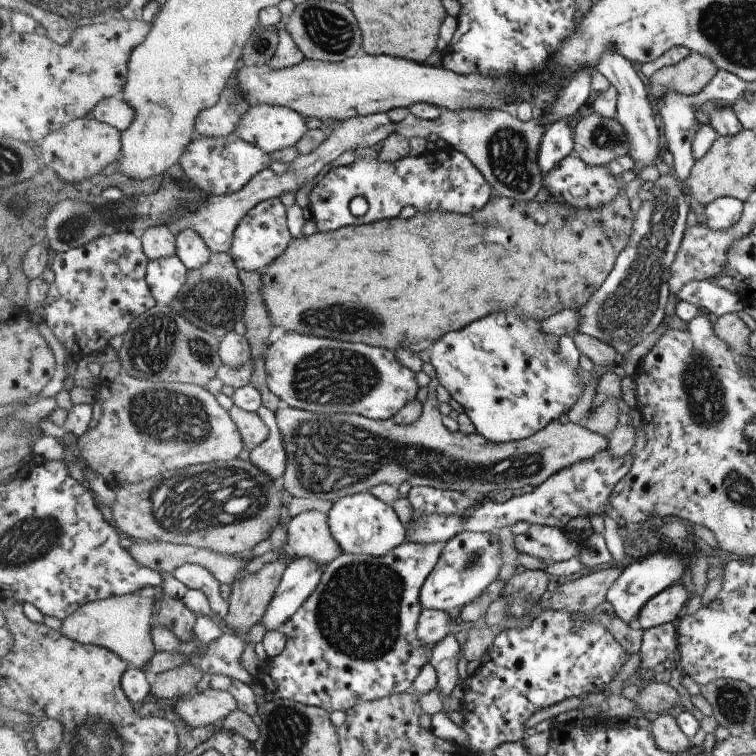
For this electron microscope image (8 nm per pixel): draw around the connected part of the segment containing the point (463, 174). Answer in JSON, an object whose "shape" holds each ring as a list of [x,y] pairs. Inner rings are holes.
{"shape":[[[431,149],[417,157],[408,156],[398,161],[383,161],[379,158],[369,160],[357,159],[345,167],[335,167],[329,176],[323,175],[312,189],[309,197],[309,216],[314,219],[323,232],[342,229],[353,224],[373,224],[381,220],[393,220],[401,214],[405,206],[413,206],[417,212],[445,211],[470,215],[478,213],[495,196],[491,183],[482,170],[461,151],[457,149]],[[362,196],[368,203],[368,211],[362,216],[351,212],[351,200]]]}

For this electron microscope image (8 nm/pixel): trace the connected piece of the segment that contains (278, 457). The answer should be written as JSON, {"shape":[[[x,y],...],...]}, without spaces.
{"shape":[[[263,405],[255,413],[266,422],[270,428],[270,435],[261,446],[250,452],[249,460],[264,470],[273,482],[282,481],[288,463],[288,450],[285,448],[284,438],[279,430],[276,412]]]}

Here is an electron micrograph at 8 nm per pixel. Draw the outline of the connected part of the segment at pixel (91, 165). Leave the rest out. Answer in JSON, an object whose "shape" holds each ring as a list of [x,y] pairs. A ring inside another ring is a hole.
{"shape":[[[93,114],[66,124],[61,130],[52,132],[40,144],[41,162],[56,170],[64,180],[72,183],[98,176],[109,164],[117,162],[122,153],[122,132],[114,126],[99,122]]]}

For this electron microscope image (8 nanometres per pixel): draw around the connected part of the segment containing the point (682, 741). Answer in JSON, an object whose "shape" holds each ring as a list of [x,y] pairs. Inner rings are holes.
{"shape":[[[677,712],[663,713],[651,723],[651,731],[655,740],[663,750],[675,754],[688,751],[691,740],[678,723]]]}

